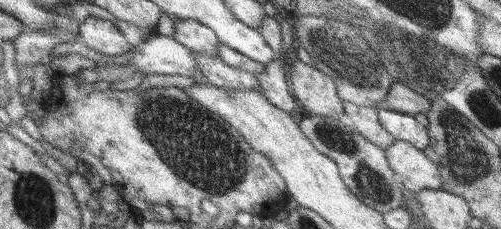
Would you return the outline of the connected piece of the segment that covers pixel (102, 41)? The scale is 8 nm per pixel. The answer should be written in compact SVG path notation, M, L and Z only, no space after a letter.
M92 16L80 24L80 36L86 47L102 56L120 56L132 49L116 25Z

